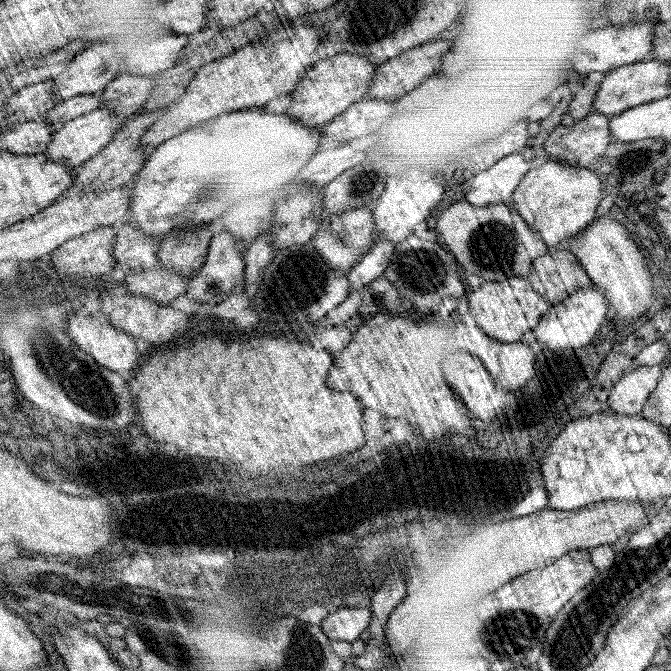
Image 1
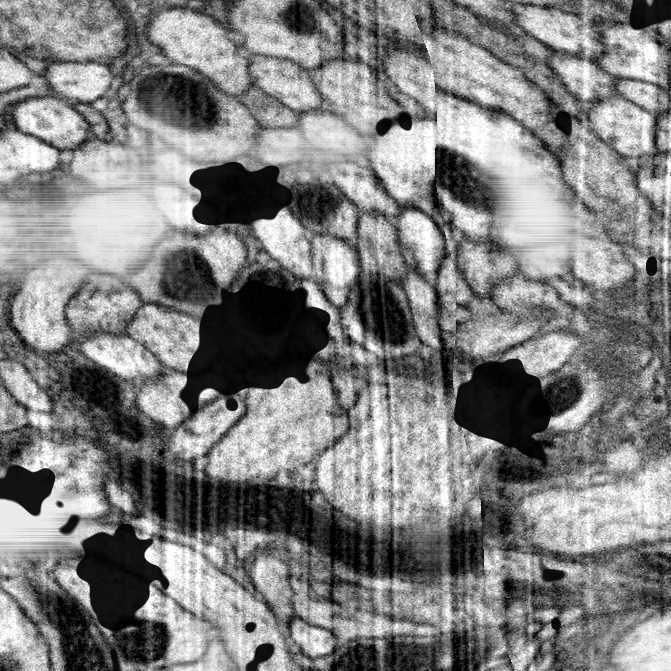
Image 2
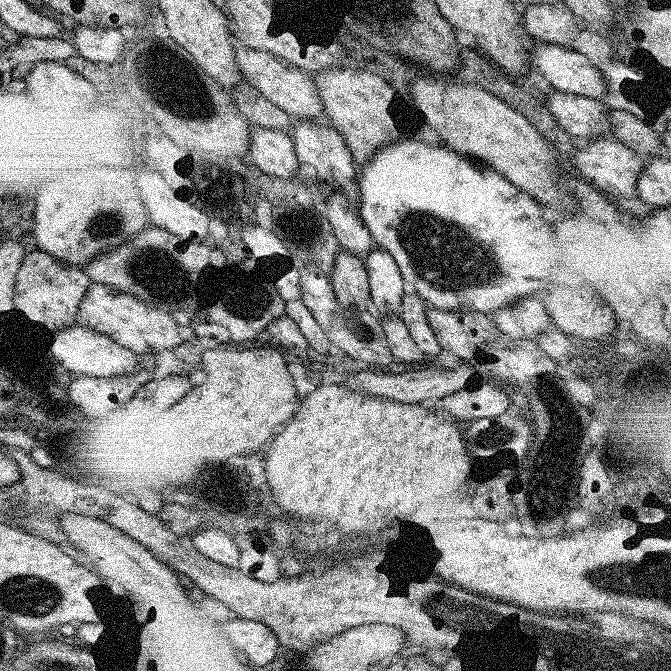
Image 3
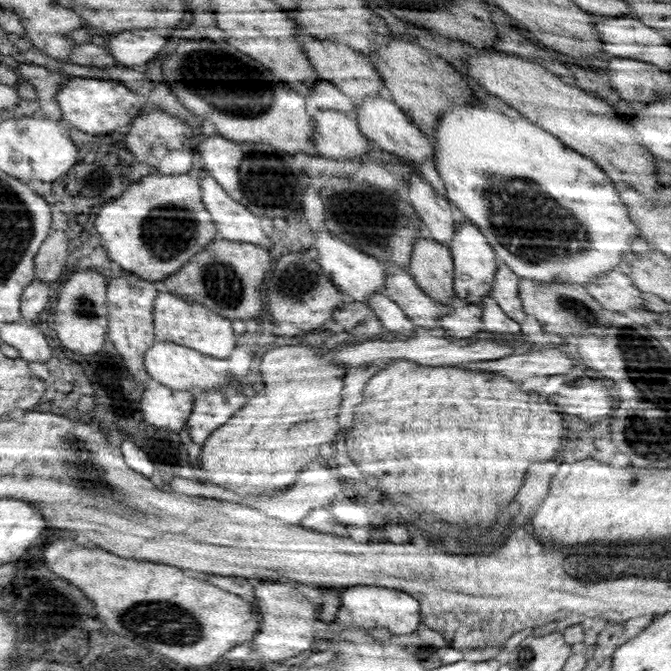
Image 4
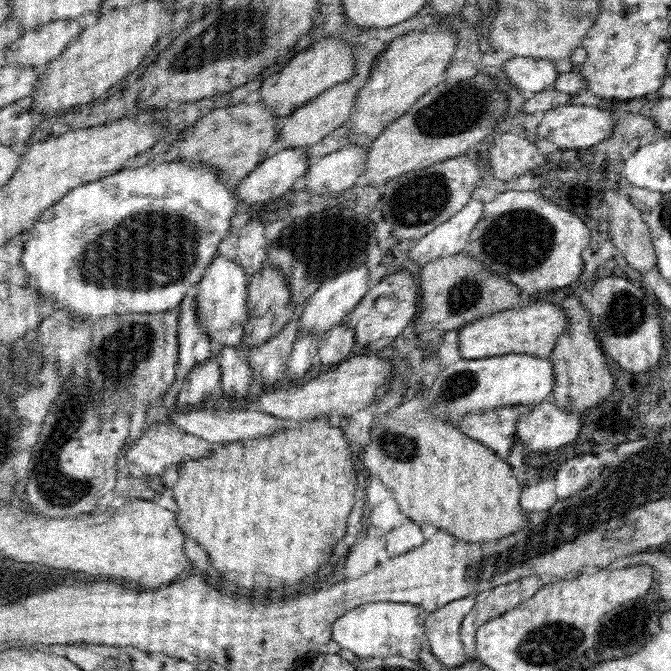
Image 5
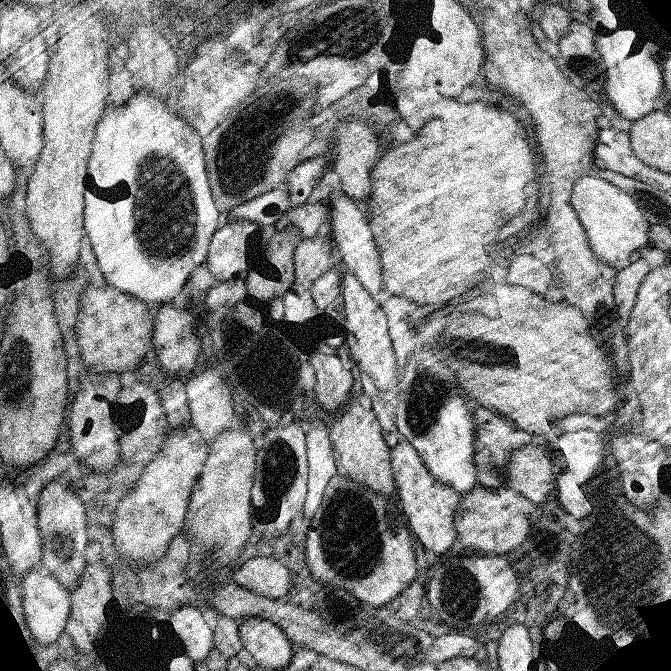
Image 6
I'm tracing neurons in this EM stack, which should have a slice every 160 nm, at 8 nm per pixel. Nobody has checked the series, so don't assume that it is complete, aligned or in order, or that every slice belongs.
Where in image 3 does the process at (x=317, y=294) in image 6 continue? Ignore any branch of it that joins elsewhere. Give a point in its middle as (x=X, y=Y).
(x=317, y=338)

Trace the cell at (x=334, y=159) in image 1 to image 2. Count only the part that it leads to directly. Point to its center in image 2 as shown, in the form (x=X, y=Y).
(x=361, y=186)

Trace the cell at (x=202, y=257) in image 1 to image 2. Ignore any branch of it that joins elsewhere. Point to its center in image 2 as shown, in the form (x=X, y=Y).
(x=483, y=265)

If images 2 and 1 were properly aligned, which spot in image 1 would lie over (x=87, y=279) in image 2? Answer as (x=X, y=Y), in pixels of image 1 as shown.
(x=577, y=261)

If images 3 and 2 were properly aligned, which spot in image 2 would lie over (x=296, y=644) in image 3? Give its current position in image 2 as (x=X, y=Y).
(x=352, y=643)

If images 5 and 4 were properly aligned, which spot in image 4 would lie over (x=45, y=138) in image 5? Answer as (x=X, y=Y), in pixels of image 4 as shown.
(x=628, y=105)

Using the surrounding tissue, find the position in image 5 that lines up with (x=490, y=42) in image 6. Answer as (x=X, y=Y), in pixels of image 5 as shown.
(x=150, y=600)

